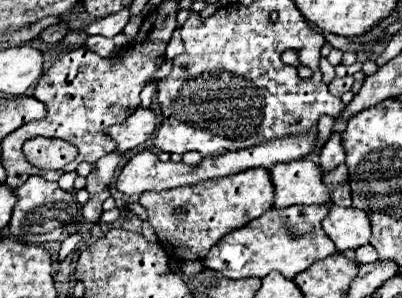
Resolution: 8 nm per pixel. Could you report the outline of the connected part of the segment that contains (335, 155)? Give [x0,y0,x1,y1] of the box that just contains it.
[320,133,344,173]

